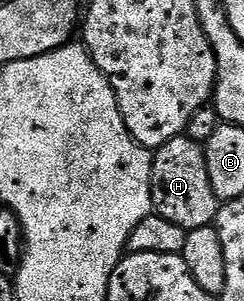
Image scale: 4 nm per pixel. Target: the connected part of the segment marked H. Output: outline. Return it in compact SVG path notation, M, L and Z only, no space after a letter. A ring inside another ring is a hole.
M178 137L156 148L153 157L153 211L167 221L175 221L185 231L208 227L216 220L219 201L211 189L211 177L207 177L205 148L188 137Z

